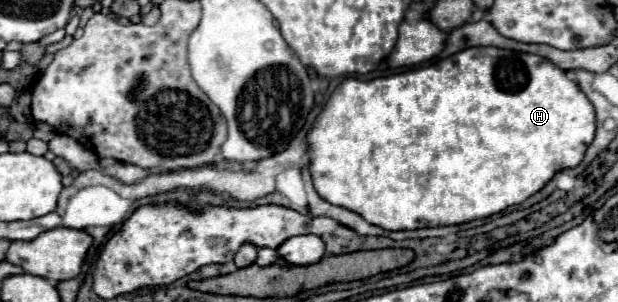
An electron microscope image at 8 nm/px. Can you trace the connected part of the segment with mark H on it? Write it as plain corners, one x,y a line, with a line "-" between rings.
468,47
464,51
458,51
456,55
438,59
436,63
422,69
412,69
390,77
378,77
372,81
360,81
356,77
344,79
330,95
322,113
316,117
312,129
308,129
306,133
306,145
310,155
308,169
312,175
312,183
324,201
356,211
358,215
368,219
368,223
384,227
388,231
458,225
474,219
486,219
504,211
510,205
518,205
536,191
540,191
554,177
556,171
576,167
584,159
584,151
588,149
588,143
592,143
594,131
596,117
588,97
572,79
566,77
562,69
552,67
552,63
548,63
544,57
506,51
498,47

